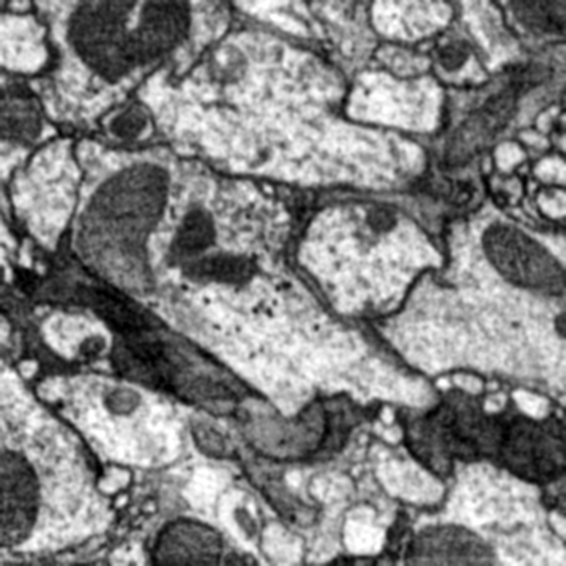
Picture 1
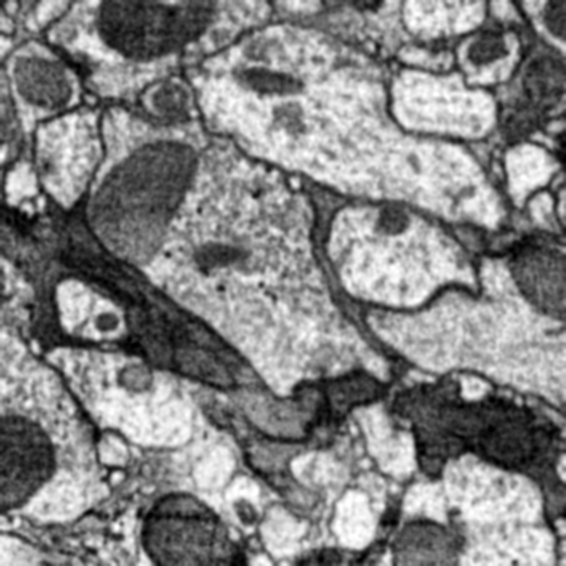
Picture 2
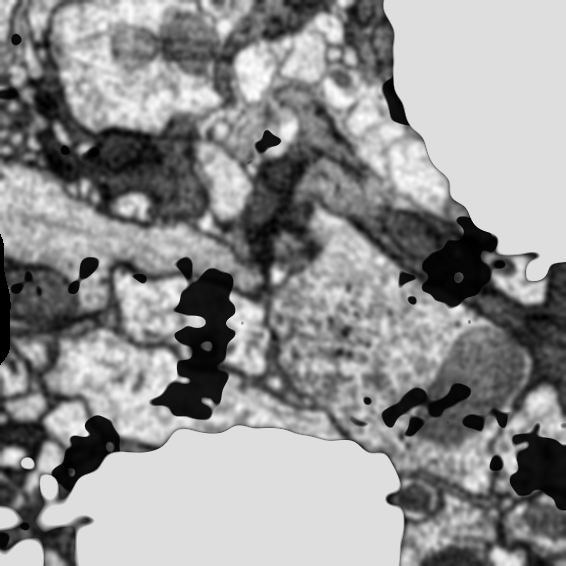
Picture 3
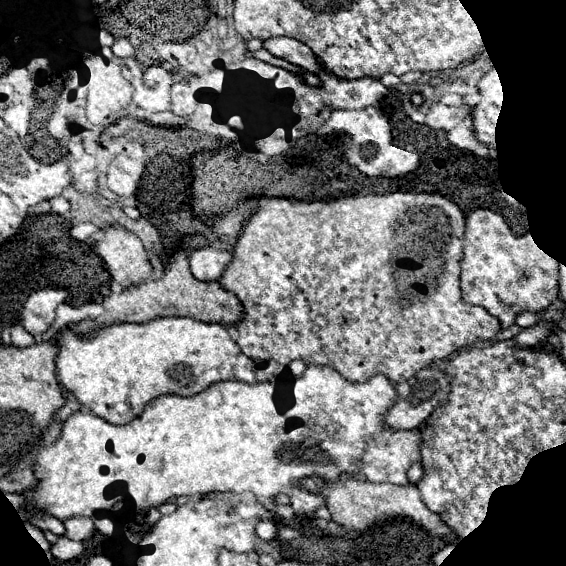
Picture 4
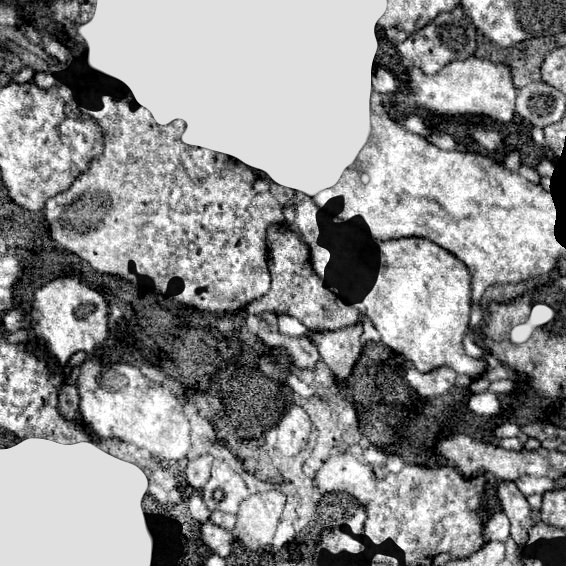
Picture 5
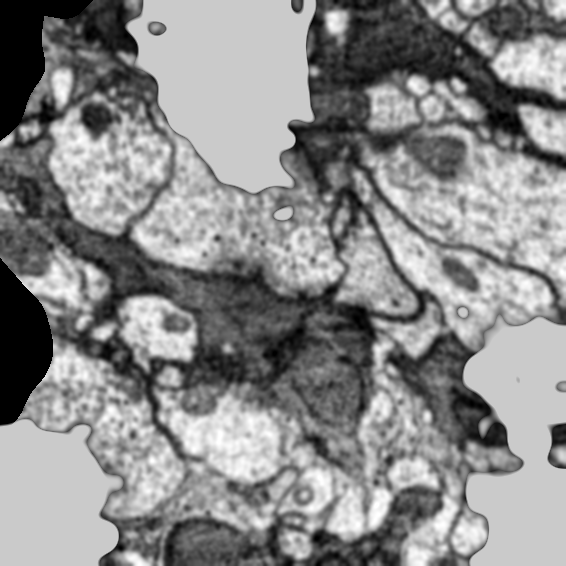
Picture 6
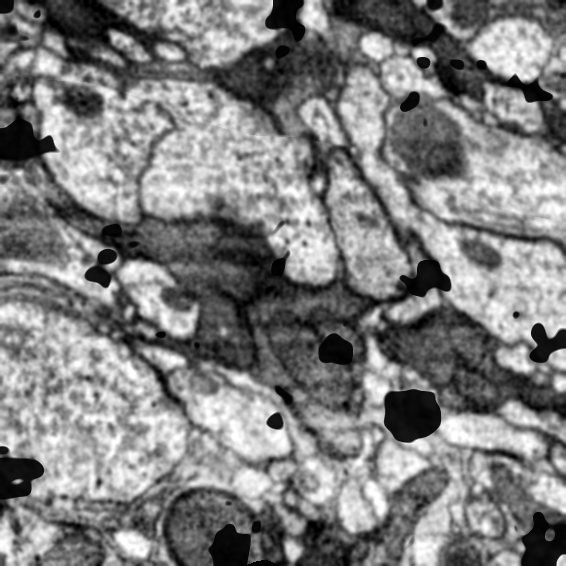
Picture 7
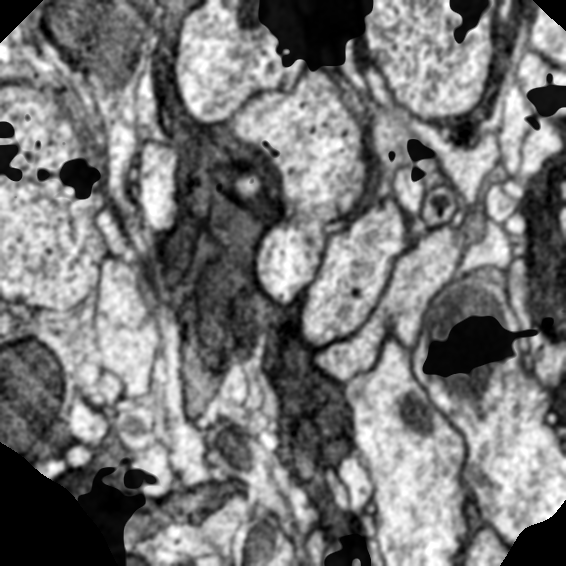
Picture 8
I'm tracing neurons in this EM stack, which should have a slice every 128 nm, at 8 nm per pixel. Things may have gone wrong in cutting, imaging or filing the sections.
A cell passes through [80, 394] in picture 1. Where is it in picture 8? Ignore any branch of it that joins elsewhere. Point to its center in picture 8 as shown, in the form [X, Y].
[127, 338]

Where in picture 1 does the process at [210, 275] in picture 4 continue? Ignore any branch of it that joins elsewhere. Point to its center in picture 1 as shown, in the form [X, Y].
[367, 258]

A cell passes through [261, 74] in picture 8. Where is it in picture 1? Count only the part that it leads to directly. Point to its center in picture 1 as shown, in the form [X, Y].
[47, 187]

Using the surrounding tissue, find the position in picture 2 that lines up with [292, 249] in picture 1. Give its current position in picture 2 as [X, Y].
[309, 238]

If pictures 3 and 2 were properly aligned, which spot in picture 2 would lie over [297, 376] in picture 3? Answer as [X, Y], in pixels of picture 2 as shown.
[305, 209]

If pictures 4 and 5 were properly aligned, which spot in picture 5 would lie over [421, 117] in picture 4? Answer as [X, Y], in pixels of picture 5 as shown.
[0, 287]

